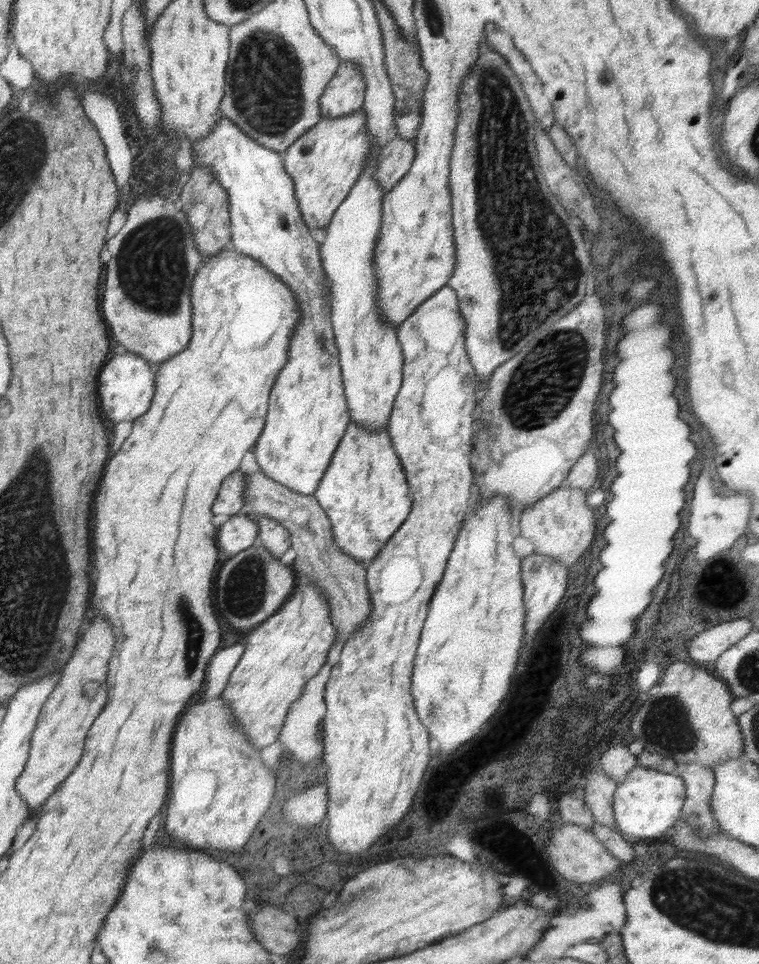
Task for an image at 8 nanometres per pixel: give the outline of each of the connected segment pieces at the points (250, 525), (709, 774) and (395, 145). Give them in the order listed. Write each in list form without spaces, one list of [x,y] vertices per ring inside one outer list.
[[[234,514],[218,528],[217,546],[229,557],[237,556],[242,550],[258,542],[258,526],[248,514]]]
[[[689,766],[680,774],[686,787],[686,800],[682,806],[682,820],[702,840],[716,836],[721,828],[710,811],[710,798],[714,790],[716,775],[710,767]]]
[[[396,136],[382,147],[372,178],[382,186],[384,195],[404,178],[404,174],[412,166],[415,155],[414,144],[415,140],[404,140]]]

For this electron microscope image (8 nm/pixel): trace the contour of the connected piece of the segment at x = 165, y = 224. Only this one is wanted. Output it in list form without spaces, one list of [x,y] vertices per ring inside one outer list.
[[[142,194],[130,207],[124,226],[106,242],[111,259],[106,263],[106,279],[102,293],[102,314],[110,324],[112,338],[124,346],[124,350],[146,358],[157,368],[168,358],[185,350],[192,336],[192,305],[190,292],[196,272],[204,260],[196,248],[192,228],[180,204],[170,202],[162,194]]]

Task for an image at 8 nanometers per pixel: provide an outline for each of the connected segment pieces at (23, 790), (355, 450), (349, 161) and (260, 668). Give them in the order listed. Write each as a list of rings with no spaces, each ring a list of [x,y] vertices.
[[[96,618],[92,628],[86,630],[82,642],[78,646],[74,654],[70,656],[68,664],[62,668],[61,680],[50,693],[49,701],[41,709],[40,720],[37,722],[37,728],[34,729],[33,740],[30,741],[29,760],[26,761],[25,772],[22,772],[17,780],[17,792],[22,796],[22,800],[26,802],[26,806],[31,812],[37,812],[46,799],[56,793],[58,790],[56,784],[63,784],[64,780],[68,778],[68,774],[72,772],[72,768],[76,768],[85,747],[88,729],[92,728],[93,722],[97,720],[108,702],[106,700],[106,684],[108,684],[109,678],[110,657],[113,656],[114,649],[117,648],[112,626],[108,626],[102,618]]]
[[[350,422],[345,432],[313,496],[330,518],[332,536],[340,552],[344,552],[344,556],[347,554],[352,561],[368,566],[411,512],[410,486],[406,482],[406,474],[398,456],[392,449],[387,428],[382,431],[366,431]]]
[[[360,107],[342,117],[323,117],[282,154],[284,169],[292,177],[294,196],[308,228],[324,229],[332,221],[336,209],[364,172],[370,148],[366,113]]]
[[[309,583],[298,585],[298,590],[276,614],[250,632],[244,653],[230,673],[221,700],[232,710],[232,716],[256,750],[277,741],[288,709],[302,695],[306,682],[326,663],[334,637],[336,628],[330,618],[326,596],[318,586]]]

